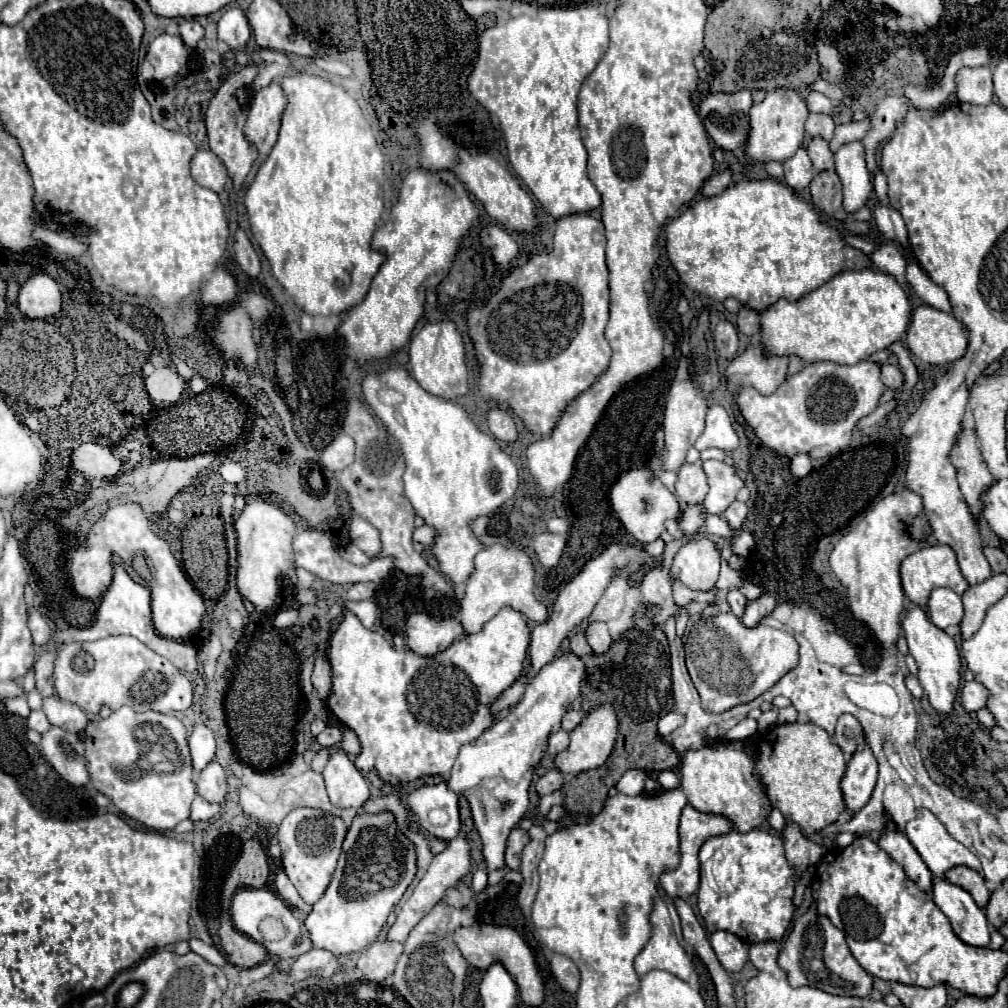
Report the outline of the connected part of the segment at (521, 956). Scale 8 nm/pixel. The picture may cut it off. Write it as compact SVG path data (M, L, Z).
M488 924L460 926L454 930L454 942L470 966L478 966L480 970L486 970L494 962L500 962L512 974L512 978L516 978L516 984L520 986L520 998L526 1006L536 1006L536 1002L544 998L544 986L534 962L532 948L512 926L488 926Z

